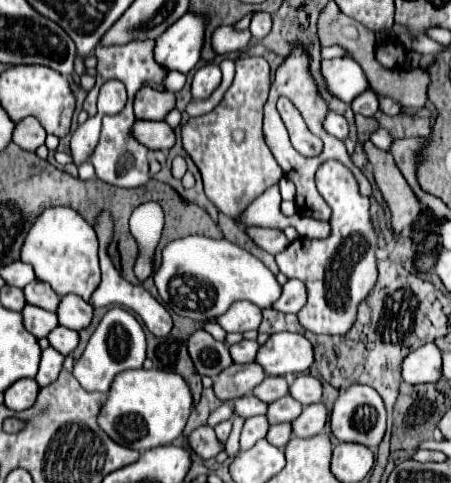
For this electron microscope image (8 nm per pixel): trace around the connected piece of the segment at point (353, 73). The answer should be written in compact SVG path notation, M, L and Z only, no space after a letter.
M353 57L325 59L321 69L329 83L329 91L345 103L351 103L357 95L369 89L369 79Z

